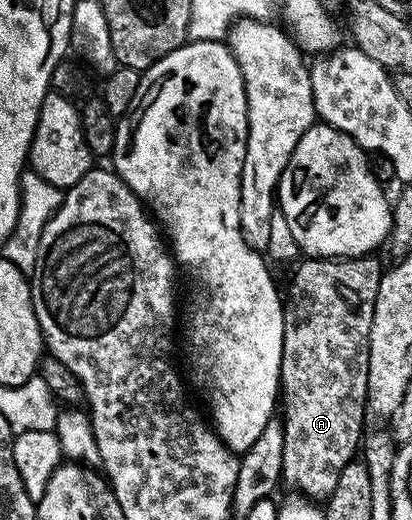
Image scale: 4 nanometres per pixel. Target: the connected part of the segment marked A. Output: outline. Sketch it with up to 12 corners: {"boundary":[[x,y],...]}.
{"boundary":[[302,259],[285,292],[282,481],[360,453],[383,264]]}

